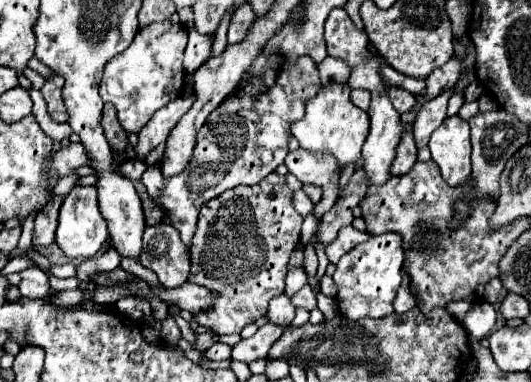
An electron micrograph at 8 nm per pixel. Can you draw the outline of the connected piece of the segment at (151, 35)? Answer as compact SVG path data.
M150 23L148 27L140 29L130 43L126 51L116 55L116 59L110 59L104 67L104 77L99 85L99 94L104 103L110 102L118 109L118 121L128 133L138 133L148 119L168 105L172 99L176 99L184 87L184 47L188 41L188 29L172 23Z

